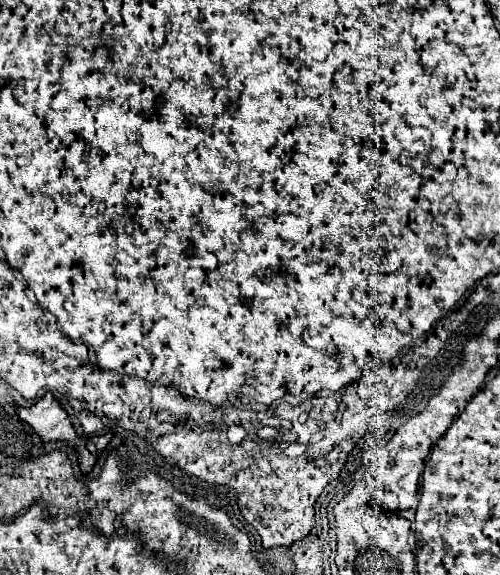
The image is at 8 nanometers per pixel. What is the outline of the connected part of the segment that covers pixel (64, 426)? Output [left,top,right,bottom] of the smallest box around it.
[18,393,78,445]

